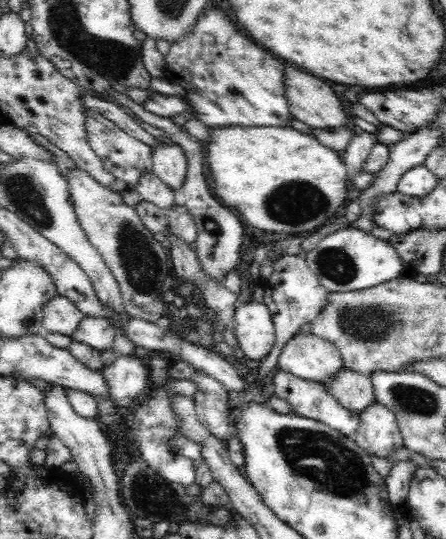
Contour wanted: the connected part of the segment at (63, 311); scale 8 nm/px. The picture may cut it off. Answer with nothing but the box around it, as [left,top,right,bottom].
[42,296,84,337]

